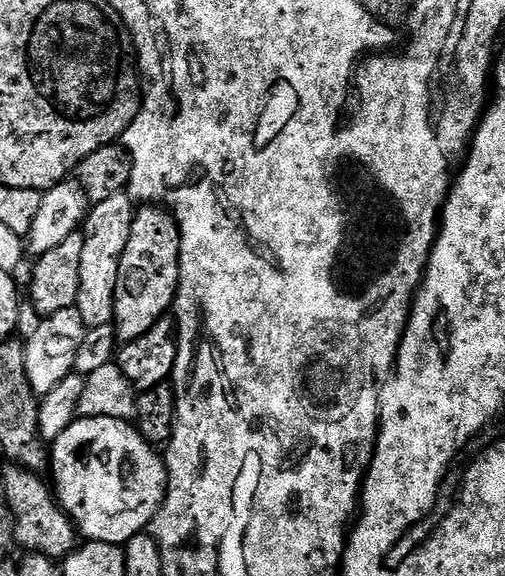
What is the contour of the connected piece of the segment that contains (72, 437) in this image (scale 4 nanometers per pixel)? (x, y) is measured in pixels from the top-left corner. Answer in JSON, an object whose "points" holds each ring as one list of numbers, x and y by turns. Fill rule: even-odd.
{"points":[[80,417,72,421,70,427,66,427,66,431,62,431,62,435,58,435,56,441,50,445,50,476,51,484,54,486,54,496,60,502,64,512,76,522,78,533,81,538,88,541,101,541,102,543,110,543,111,545,119,545,121,547,127,545,136,533,143,533,151,526,154,515,164,503,164,493,168,490,168,470,164,468,163,456,150,443,146,443,146,439,142,439,142,435,137,431,132,421,123,421,122,419,110,419,109,417]]}

